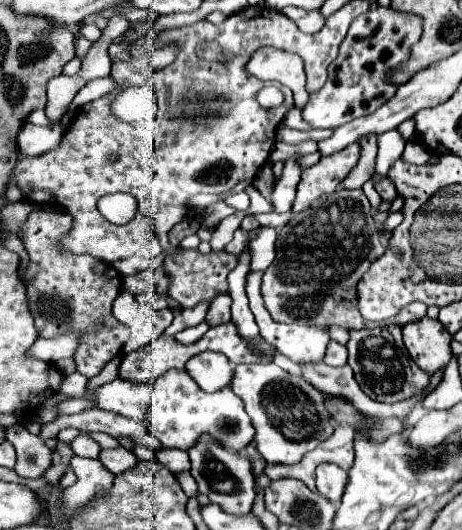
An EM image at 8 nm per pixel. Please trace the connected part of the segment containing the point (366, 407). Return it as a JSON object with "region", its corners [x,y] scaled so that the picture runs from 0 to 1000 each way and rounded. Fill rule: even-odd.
{"region":[[[697,683],[697,687],[662,687],[662,691],[654,691],[654,709],[658,709],[680,732],[688,732],[693,740],[701,740],[701,743],[710,743],[710,747],[736,747],[740,755],[758,758],[797,796],[801,796],[801,792],[823,792],[823,789],[844,789],[844,785],[857,785],[861,792],[866,792],[866,789],[879,792],[879,789],[887,785],[887,777],[896,774],[896,766],[905,766],[939,732],[952,728],[952,721],[957,721],[957,713],[961,713],[961,694],[952,694],[952,698],[944,698],[944,702],[935,706],[926,728],[922,728],[907,745],[892,747],[892,751],[883,751],[883,755],[870,755],[870,758],[857,758],[857,762],[823,762],[823,758],[801,755],[801,751],[779,736],[775,721],[766,717],[764,698],[753,687],[749,687],[749,691],[736,691],[736,694],[706,691],[701,683]]]}

